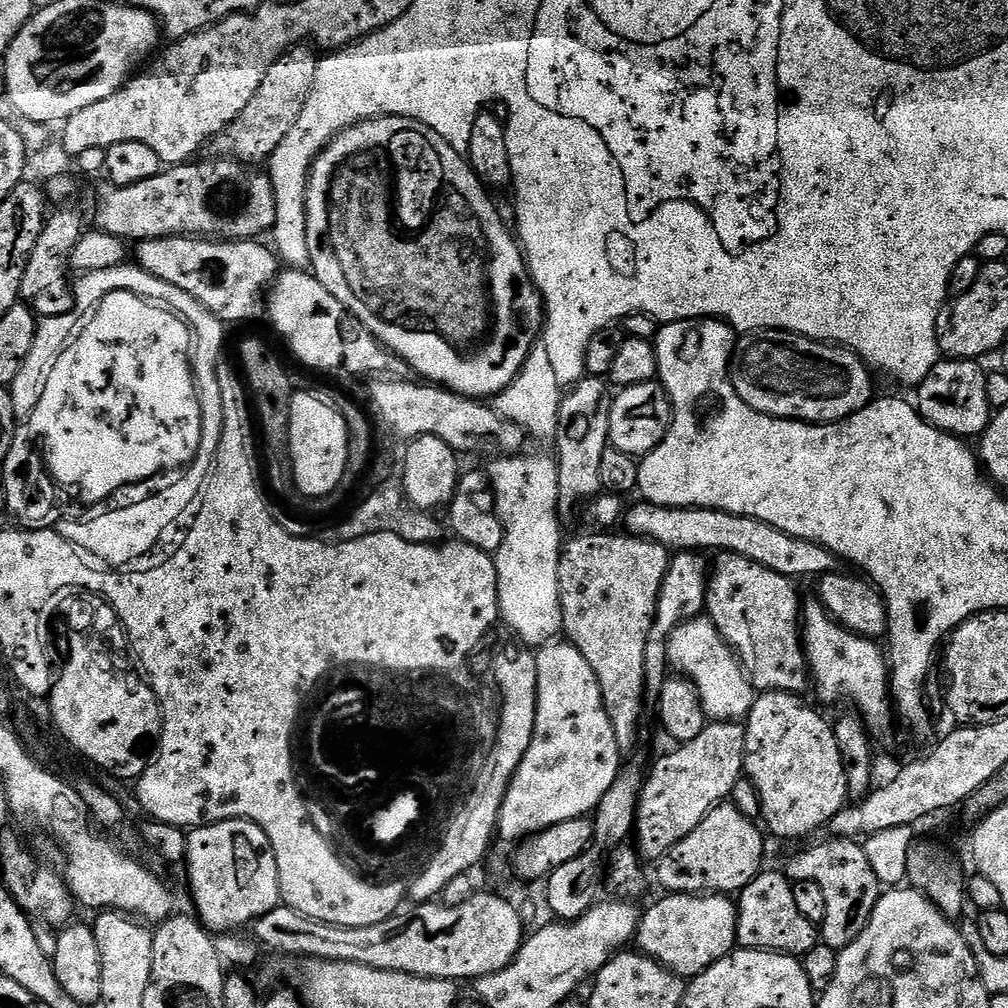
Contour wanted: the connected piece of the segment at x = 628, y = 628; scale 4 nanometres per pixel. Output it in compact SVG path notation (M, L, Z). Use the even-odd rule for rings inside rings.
M596 534L600 536L576 536L572 541L563 545L560 554L560 565L558 566L558 590L560 591L560 609L562 610L562 632L567 643L574 645L590 662L590 670L594 670L594 678L598 678L598 686L602 690L602 702L606 706L606 714L610 720L610 726L614 728L614 738L618 740L621 753L628 754L628 751L636 744L640 736L640 718L644 714L644 657L646 655L646 634L650 634L650 626L654 622L658 594L662 590L663 579L666 578L670 552L669 549L657 544L655 540L646 540L643 536L623 534L624 536L608 536L612 534Z

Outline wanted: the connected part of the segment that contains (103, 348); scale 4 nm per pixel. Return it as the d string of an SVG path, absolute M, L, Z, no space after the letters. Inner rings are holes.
M115 292L96 305L88 317L87 324L81 328L79 336L71 341L56 359L54 370L50 370L50 378L46 378L46 390L42 390L42 398L30 421L31 427L36 427L37 434L44 439L42 445L44 461L48 463L48 471L57 485L69 484L72 488L80 488L80 496L86 503L100 504L127 484L156 476L163 468L179 469L191 463L196 456L198 442L202 438L202 410L198 406L198 394L192 377L191 347L192 334L188 325L175 312L153 301L144 300L141 296L129 292Z

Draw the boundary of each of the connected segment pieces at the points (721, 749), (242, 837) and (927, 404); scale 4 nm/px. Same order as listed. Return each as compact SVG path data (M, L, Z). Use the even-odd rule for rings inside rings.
M718 720L704 725L702 734L690 742L673 747L673 752L660 756L653 768L649 767L644 781L644 791L640 794L640 804L636 807L636 827L634 844L645 861L658 862L694 826L698 826L708 817L710 810L725 803L736 788L736 783L744 776L744 724L731 720Z
M223 820L217 824L205 824L188 832L186 869L192 883L192 900L196 903L195 915L209 933L235 933L251 926L270 910L281 907L278 862L266 834L249 820Z
M942 358L930 370L930 374L926 374L924 381L918 385L920 392L920 404L918 403L918 411L920 417L928 424L933 424L936 428L941 428L944 432L950 433L952 436L961 438L979 437L988 428L988 422L994 415L994 409L990 406L990 402L986 398L986 372L980 369L981 365L974 360L949 360Z

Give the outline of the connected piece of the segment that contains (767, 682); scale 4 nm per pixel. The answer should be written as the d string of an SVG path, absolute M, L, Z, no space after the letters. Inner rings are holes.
M722 552L715 558L704 599L707 619L732 649L757 691L804 693L810 686L810 673L802 643L802 596L796 593L795 583L733 552Z

